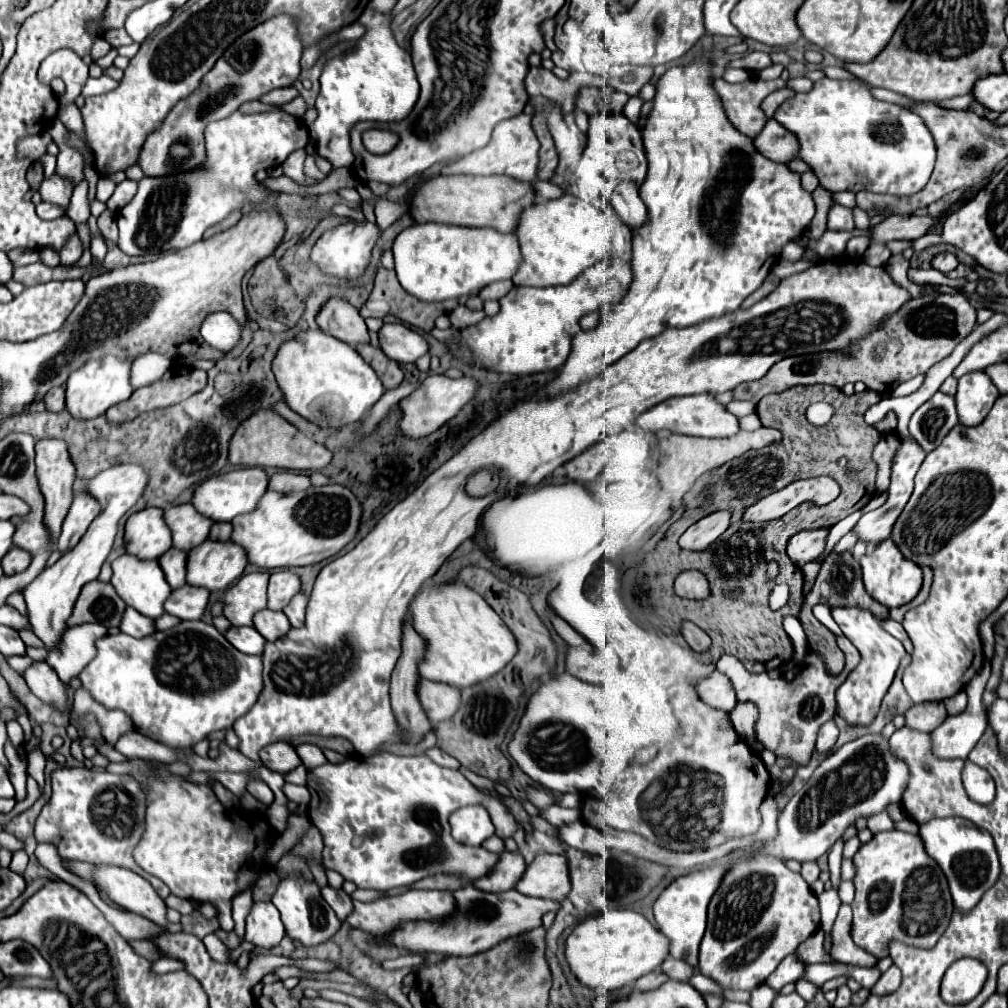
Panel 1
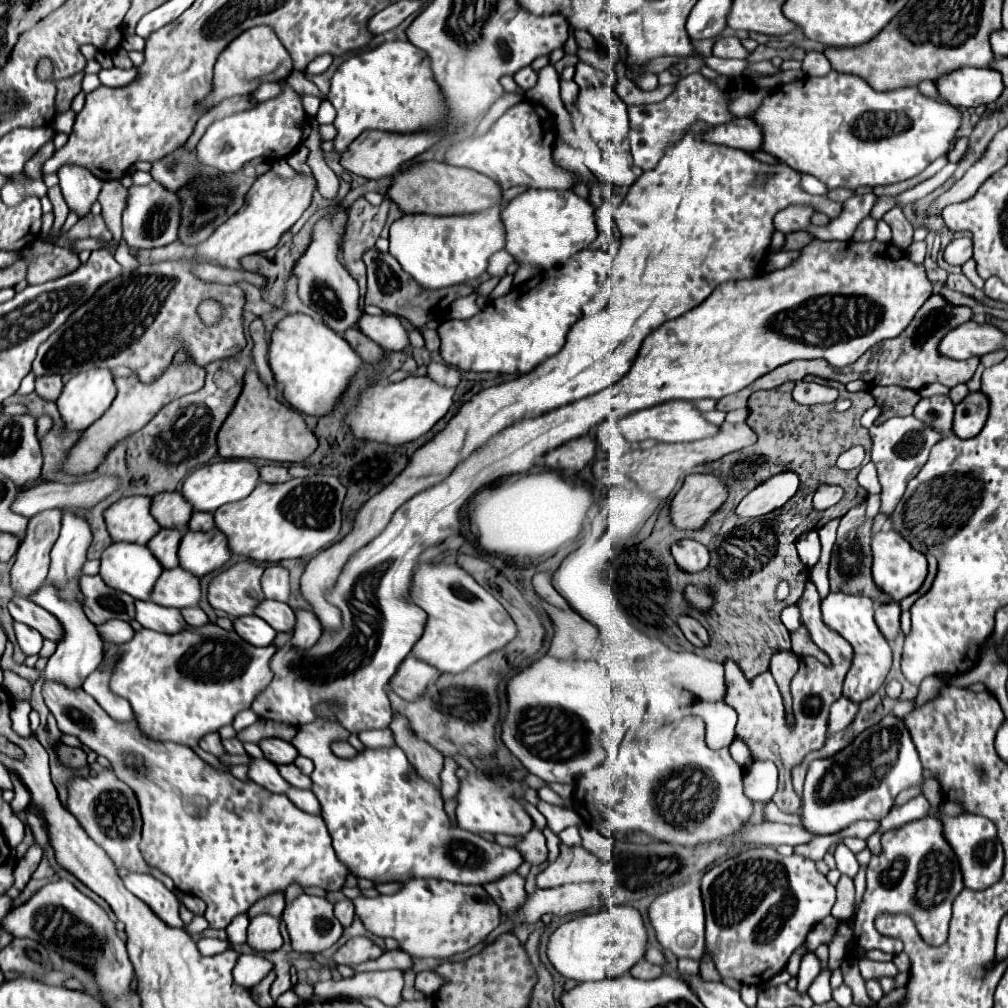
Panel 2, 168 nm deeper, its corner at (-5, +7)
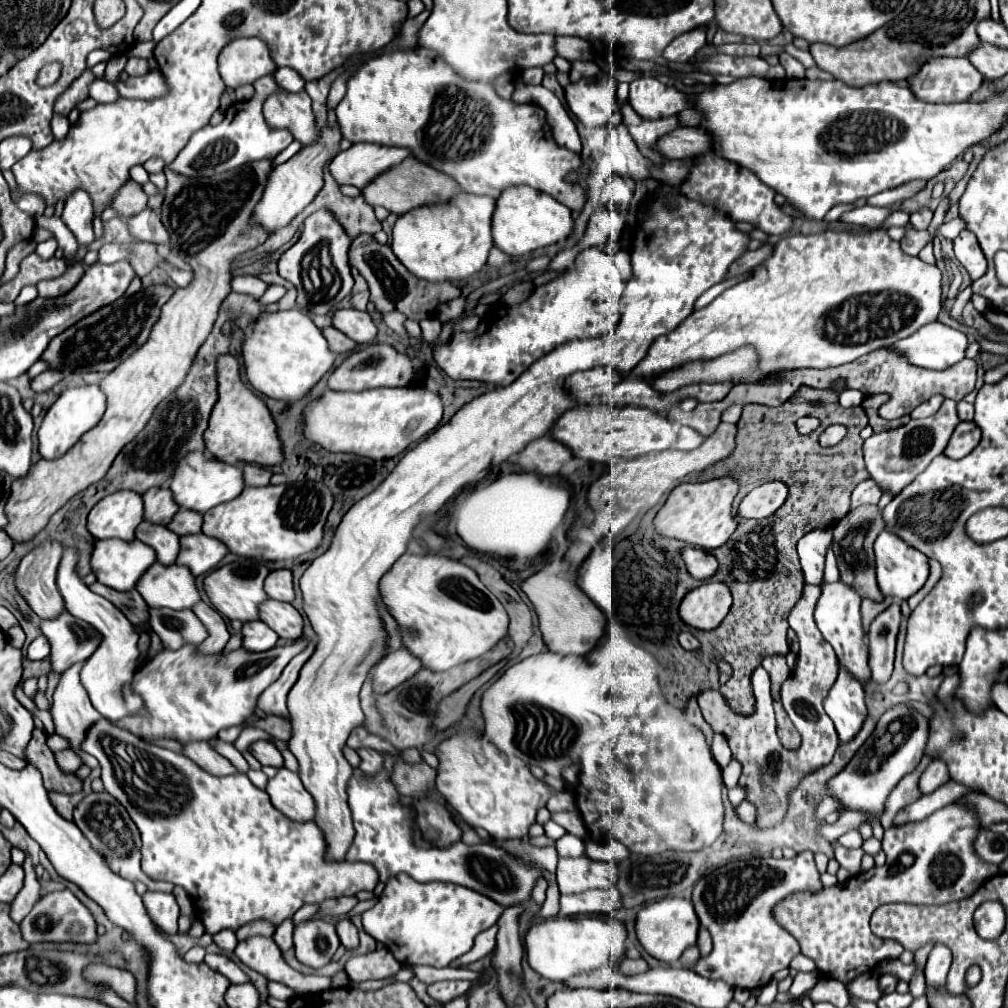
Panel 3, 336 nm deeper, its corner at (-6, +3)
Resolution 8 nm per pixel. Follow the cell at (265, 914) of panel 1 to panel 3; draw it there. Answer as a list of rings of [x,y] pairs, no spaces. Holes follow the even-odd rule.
[[[255,936],[245,942],[239,942],[235,954],[251,970],[263,974],[267,980],[275,980],[293,988],[297,994],[317,994],[331,988],[331,978],[327,976],[305,978],[301,972],[293,970],[283,960],[279,946],[271,938]]]

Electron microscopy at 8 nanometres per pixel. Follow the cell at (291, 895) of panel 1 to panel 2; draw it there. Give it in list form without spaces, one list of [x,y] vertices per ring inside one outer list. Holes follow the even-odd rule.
[[[300,894],[282,912],[292,946],[296,952],[318,954],[330,948],[342,936],[342,924],[336,920],[328,898]]]

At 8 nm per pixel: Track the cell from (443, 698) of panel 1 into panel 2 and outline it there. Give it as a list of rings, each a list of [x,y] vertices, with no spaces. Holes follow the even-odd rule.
[[[410,654],[400,664],[400,668],[394,674],[394,678],[392,678],[390,684],[392,684],[392,690],[400,698],[412,702],[412,700],[418,700],[428,690],[428,686],[432,684],[432,680],[436,680],[436,676],[440,676],[440,672],[436,668],[428,666],[426,662],[422,662],[416,656]]]

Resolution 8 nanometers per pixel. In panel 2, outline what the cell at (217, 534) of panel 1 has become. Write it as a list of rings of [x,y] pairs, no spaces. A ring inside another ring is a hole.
[[[194,512],[192,514],[192,520],[190,520],[190,530],[212,530],[216,528],[214,524],[214,516],[210,512]]]

